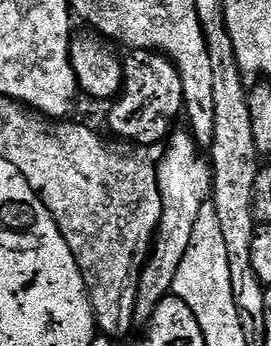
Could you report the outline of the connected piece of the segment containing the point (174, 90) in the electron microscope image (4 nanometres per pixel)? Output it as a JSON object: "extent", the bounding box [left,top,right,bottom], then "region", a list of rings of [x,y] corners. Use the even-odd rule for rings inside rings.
{"extent":[109,49,185,147],"region":[[[135,49],[132,50],[128,54],[129,58],[126,56],[123,61],[123,76],[121,79],[121,91],[117,94],[115,100],[112,102],[113,105],[109,109],[109,129],[111,132],[114,133],[117,137],[122,137],[125,141],[134,141],[137,145],[145,145],[141,147],[153,147],[149,145],[153,145],[158,141],[158,143],[164,142],[166,138],[168,138],[171,130],[174,128],[173,120],[176,117],[180,118],[183,113],[183,106],[185,100],[183,99],[183,85],[181,83],[181,76],[179,75],[179,71],[175,66],[173,66],[173,62],[169,60],[168,57],[165,56],[163,53],[154,53],[152,49]]]}

